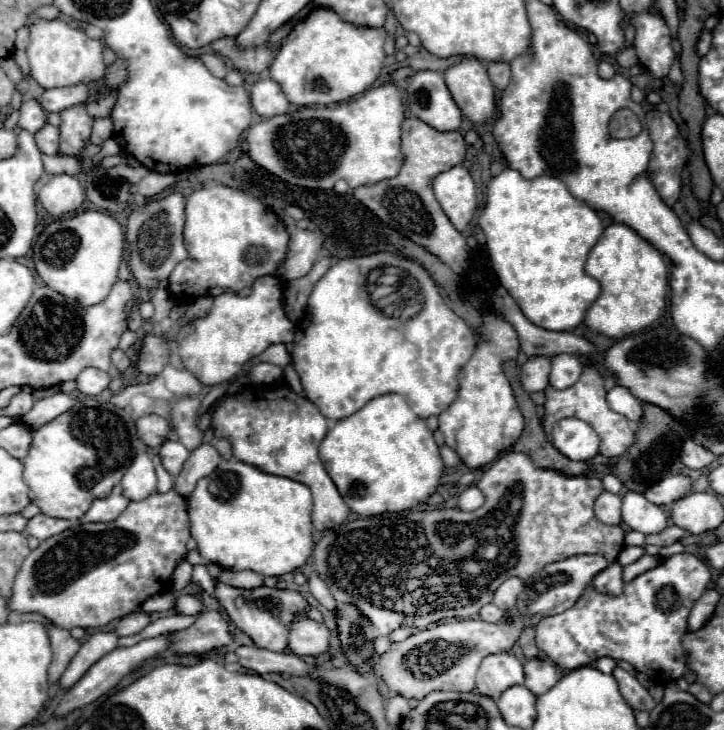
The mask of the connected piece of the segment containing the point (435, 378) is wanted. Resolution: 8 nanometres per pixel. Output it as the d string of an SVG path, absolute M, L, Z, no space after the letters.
M375 253L375 255L369 255L369 257L351 257L351 259L341 259L337 265L333 265L321 279L319 283L315 285L311 297L309 297L309 305L307 305L307 313L305 313L305 319L307 319L307 329L303 331L303 337L295 343L293 347L293 369L297 371L299 379L301 379L301 385L303 385L303 391L307 395L309 401L313 401L319 411L327 417L327 419L345 419L353 413L357 413L359 409L363 409L373 397L381 397L381 395L387 395L387 393L397 393L401 397L407 399L409 407L421 417L421 419L427 419L431 415L439 415L441 411L445 411L455 395L457 395L457 373L459 369L469 361L469 357L473 355L473 349L475 349L475 337L473 337L473 331L469 329L469 325L457 317L443 301L443 297L439 295L439 289L435 285L435 281L431 279L431 275L419 265L419 263L413 263L413 261L405 261L393 253Z

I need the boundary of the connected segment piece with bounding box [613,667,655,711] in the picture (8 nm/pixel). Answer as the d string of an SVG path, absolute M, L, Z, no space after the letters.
M615 667L613 677L619 683L619 691L623 695L623 699L635 709L635 711L651 711L655 707L655 701L651 699L651 695L647 693L647 689L627 671L623 671L621 667Z

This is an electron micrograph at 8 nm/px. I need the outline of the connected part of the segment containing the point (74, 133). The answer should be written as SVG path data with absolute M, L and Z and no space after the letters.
M75 105L73 109L65 109L59 115L59 155L81 155L89 143L95 119L87 113L87 105Z

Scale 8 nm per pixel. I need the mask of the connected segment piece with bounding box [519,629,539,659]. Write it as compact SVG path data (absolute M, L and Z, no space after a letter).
M529 629L529 633L525 633L525 639L519 643L519 647L523 649L523 653L525 653L525 657L529 657L529 659L533 659L533 657L537 657L537 645L535 645L535 631L533 629Z

